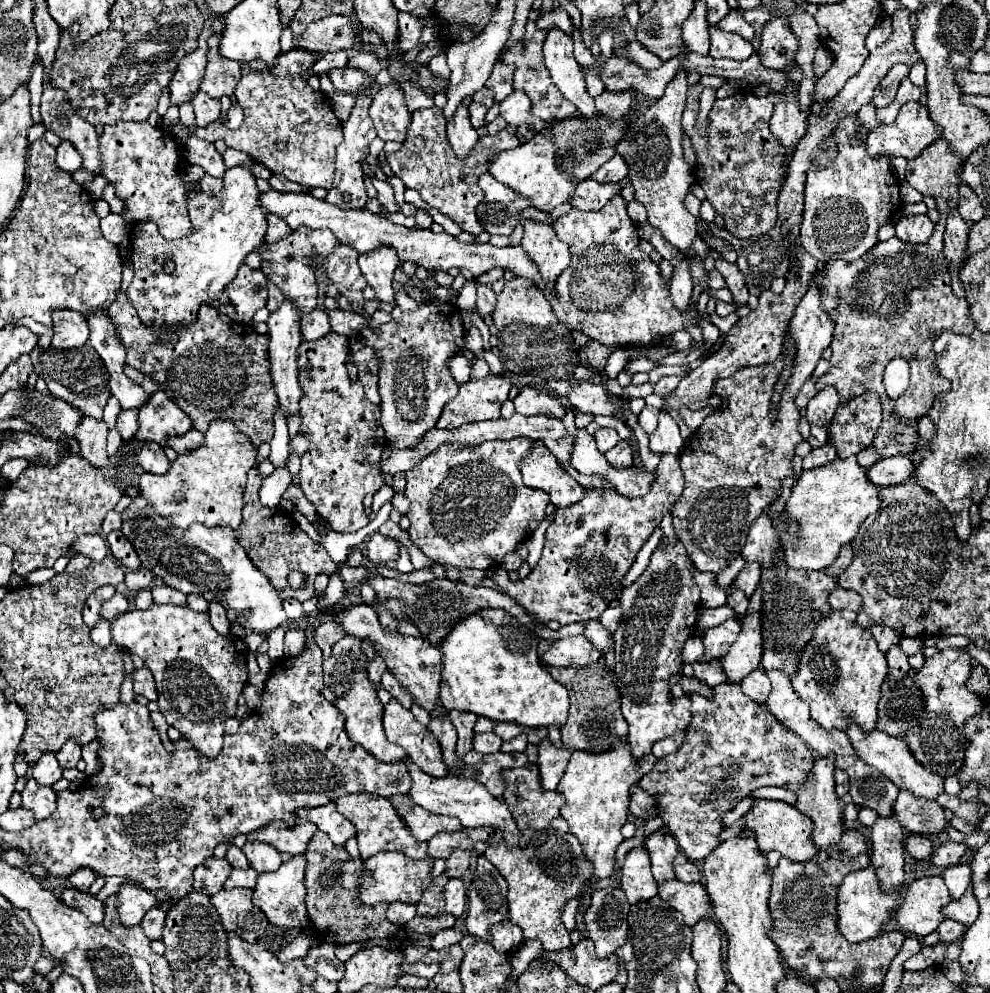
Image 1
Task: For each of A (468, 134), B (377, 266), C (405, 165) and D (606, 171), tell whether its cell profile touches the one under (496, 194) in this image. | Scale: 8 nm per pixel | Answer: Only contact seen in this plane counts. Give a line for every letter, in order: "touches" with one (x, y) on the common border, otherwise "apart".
A: apart
B: apart
C: touches (481, 200)
D: apart

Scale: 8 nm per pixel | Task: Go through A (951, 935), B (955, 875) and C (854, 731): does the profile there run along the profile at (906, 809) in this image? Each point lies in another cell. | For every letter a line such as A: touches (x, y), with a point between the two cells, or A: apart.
A: apart
B: apart
C: touches (917, 794)

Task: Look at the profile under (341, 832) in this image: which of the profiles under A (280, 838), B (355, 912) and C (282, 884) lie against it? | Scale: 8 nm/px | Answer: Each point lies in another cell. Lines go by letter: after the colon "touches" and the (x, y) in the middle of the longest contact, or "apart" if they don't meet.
A: touches (312, 822)
B: touches (330, 837)
C: apart

